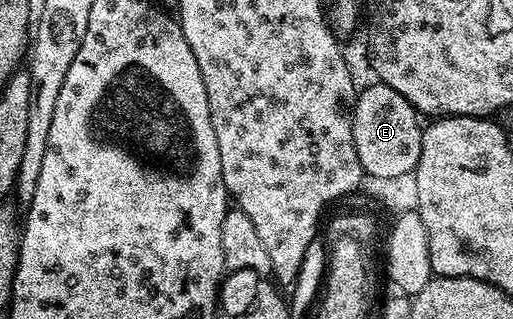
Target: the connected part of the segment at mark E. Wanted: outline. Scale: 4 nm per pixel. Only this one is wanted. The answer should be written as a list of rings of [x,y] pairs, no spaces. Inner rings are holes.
[[[373,83],[357,93],[350,113],[352,140],[356,142],[356,154],[360,154],[363,173],[375,175],[376,178],[391,178],[413,172],[420,162],[424,127],[420,113],[404,97],[396,94],[392,86]]]

